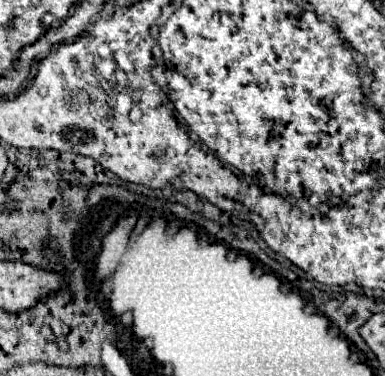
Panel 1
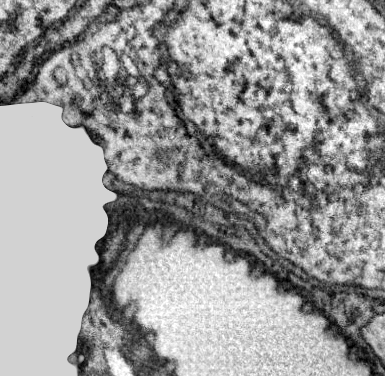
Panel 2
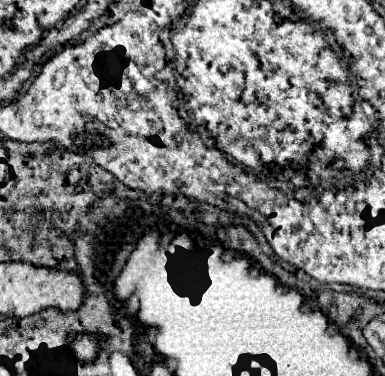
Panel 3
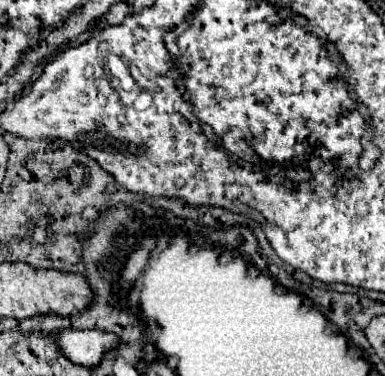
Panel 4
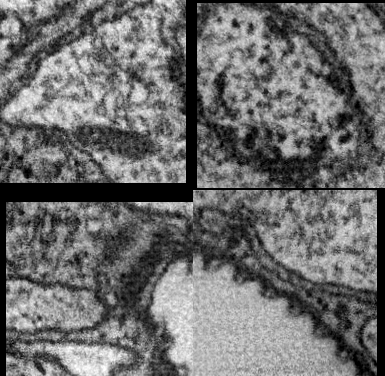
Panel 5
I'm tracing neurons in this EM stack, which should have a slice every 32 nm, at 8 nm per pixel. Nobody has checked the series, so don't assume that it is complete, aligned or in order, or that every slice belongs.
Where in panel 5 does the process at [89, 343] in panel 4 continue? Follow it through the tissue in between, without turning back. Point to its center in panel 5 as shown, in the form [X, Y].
[95, 364]

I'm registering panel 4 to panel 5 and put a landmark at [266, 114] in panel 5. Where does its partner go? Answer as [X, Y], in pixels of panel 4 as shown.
[262, 112]

